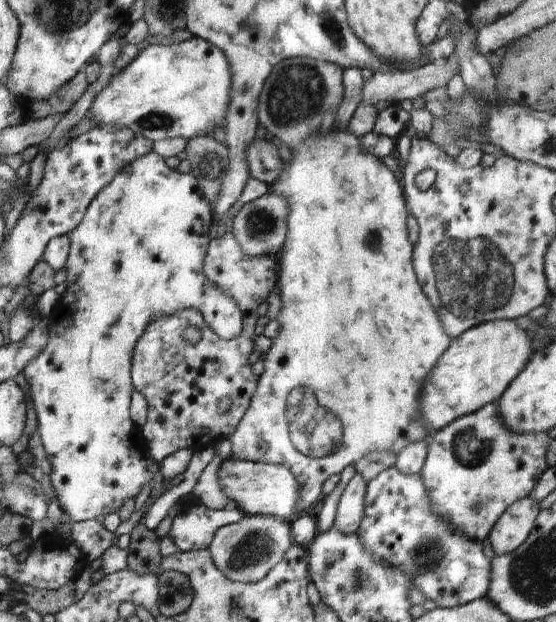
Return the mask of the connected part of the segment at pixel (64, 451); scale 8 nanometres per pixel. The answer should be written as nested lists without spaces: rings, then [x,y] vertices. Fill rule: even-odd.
[[[150,152],[118,173],[114,184],[90,204],[90,212],[85,214],[86,220],[69,233],[70,250],[65,265],[68,277],[64,283],[67,290],[62,300],[70,298],[70,294],[80,298],[78,302],[84,302],[86,296],[94,300],[88,300],[88,304],[92,304],[82,312],[71,312],[61,321],[51,320],[48,344],[23,370],[30,384],[38,421],[40,437],[36,442],[44,445],[53,469],[50,482],[54,486],[54,498],[76,522],[118,512],[126,499],[136,500],[142,487],[153,482],[159,470],[157,461],[144,454],[144,440],[130,413],[130,400],[135,391],[133,351],[137,341],[145,335],[144,330],[164,316],[190,308],[196,308],[205,325],[223,340],[239,336],[244,322],[236,300],[218,290],[217,284],[204,276],[204,260],[213,237],[214,218],[211,205],[191,173],[171,170],[164,158]]]

